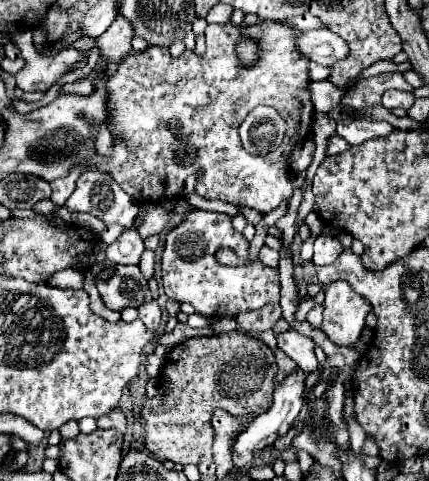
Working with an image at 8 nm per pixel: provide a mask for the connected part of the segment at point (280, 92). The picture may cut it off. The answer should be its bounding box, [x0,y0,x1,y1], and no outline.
[51,20,315,214]

